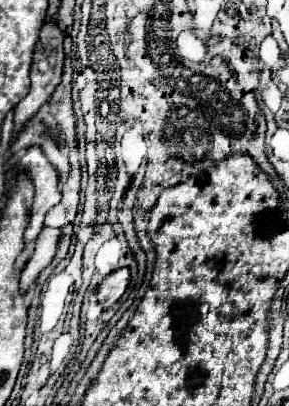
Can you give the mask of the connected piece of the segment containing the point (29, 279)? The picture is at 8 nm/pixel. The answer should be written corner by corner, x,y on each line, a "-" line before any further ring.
43,228
41,234
37,236
35,252
33,252
33,256
29,258
29,262
25,264
23,274
21,274
21,290
23,290
23,294
25,294
25,292
29,290
29,286
37,280
37,276
41,274
41,270
51,264
51,260
53,260
53,256
55,256
55,250
57,250
59,234
61,234
59,228

